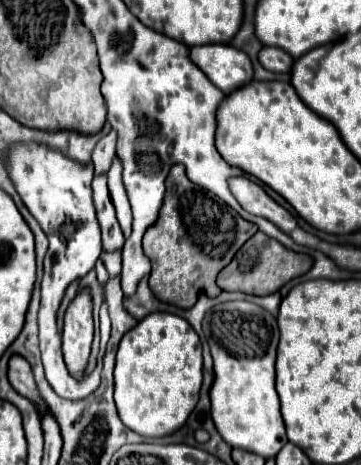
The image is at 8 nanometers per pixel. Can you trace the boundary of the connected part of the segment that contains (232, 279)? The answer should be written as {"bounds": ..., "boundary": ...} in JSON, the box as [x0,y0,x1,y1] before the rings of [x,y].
{"bounds":[217,231,313,295],"boundary":[[[257,231],[233,257],[233,261],[219,273],[217,285],[223,291],[241,291],[241,293],[253,293],[253,295],[271,295],[279,291],[285,283],[289,283],[295,277],[305,275],[313,265],[313,259],[305,253],[295,253],[285,249],[279,241],[267,237],[265,233]]]}

